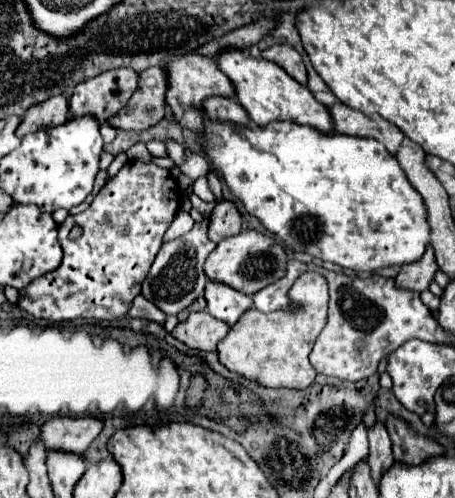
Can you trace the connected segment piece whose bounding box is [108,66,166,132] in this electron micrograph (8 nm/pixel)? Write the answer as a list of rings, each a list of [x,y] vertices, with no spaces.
[[[162,66],[148,68],[140,74],[138,90],[132,94],[126,108],[122,108],[108,126],[124,132],[142,132],[162,120],[166,114],[166,72]]]

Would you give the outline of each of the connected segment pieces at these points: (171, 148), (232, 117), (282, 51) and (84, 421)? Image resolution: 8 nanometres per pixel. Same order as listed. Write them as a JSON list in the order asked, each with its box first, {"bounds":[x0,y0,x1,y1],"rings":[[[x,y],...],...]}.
[{"bounds":[166,140,186,166],"rings":[[[170,140],[170,142],[166,142],[166,148],[168,148],[168,156],[170,156],[170,160],[174,160],[176,166],[182,166],[182,164],[186,162],[186,150],[184,150],[178,142]]]},{"bounds":[204,96,250,126],"rings":[[[222,96],[206,98],[204,110],[206,114],[210,114],[212,120],[230,120],[230,122],[238,122],[240,126],[248,126],[250,122],[246,110],[240,106],[236,98],[222,98]]]},{"bounds":[262,44,308,84],"rings":[[[274,44],[266,50],[262,50],[262,58],[276,62],[278,66],[282,66],[294,80],[298,80],[300,84],[306,84],[308,76],[306,76],[306,68],[302,62],[302,56],[294,50],[294,46],[290,44]]]},{"bounds":[40,416,102,454],"rings":[[[56,416],[42,424],[40,440],[46,444],[46,448],[84,454],[100,432],[102,432],[102,418]]]}]

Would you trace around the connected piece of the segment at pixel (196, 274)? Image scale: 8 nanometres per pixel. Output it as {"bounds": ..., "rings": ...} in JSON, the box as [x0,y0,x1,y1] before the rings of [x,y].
{"bounds":[142,216,216,314],"rings":[[[202,216],[202,220],[196,222],[188,234],[174,238],[170,242],[164,242],[164,246],[160,248],[160,252],[150,268],[150,274],[146,276],[146,280],[142,284],[142,296],[146,300],[154,302],[166,314],[178,314],[178,312],[186,310],[204,292],[208,278],[206,278],[202,266],[204,266],[208,254],[216,248],[216,244],[206,236],[208,218],[210,216]]]}

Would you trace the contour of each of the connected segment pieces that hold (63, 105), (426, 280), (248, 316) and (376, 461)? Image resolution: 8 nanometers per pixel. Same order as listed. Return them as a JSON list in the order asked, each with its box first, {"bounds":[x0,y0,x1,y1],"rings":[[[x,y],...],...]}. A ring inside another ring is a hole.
[{"bounds":[16,96,70,138],"rings":[[[54,96],[46,102],[40,102],[26,110],[16,134],[22,138],[28,132],[38,132],[48,126],[58,126],[70,120],[70,108],[66,96]]]},{"bounds":[396,244,438,292],"rings":[[[426,244],[426,250],[422,254],[420,260],[412,262],[412,264],[404,264],[396,282],[402,286],[402,288],[410,288],[410,290],[416,290],[416,292],[424,292],[428,290],[432,278],[434,278],[434,272],[438,270],[438,264],[434,260],[434,250],[430,244]]]},{"bounds":[218,272,328,388],"rings":[[[316,272],[302,274],[290,290],[290,298],[302,306],[298,312],[270,312],[264,314],[256,308],[246,312],[236,326],[232,326],[230,334],[220,340],[218,356],[220,362],[238,376],[244,376],[252,382],[258,382],[266,388],[308,388],[316,370],[308,360],[312,352],[316,336],[326,326],[326,310],[328,310],[328,284]]]},{"bounds":[368,422,394,482],"rings":[[[374,422],[374,426],[368,428],[368,438],[370,438],[370,454],[368,454],[368,464],[372,478],[378,482],[382,478],[382,472],[386,472],[394,464],[392,456],[392,442],[388,438],[388,432],[382,422]]]}]

